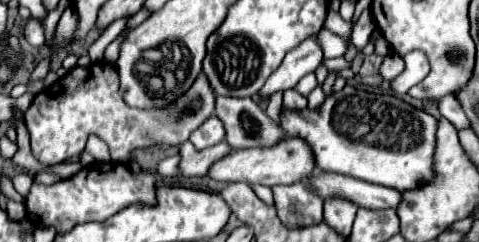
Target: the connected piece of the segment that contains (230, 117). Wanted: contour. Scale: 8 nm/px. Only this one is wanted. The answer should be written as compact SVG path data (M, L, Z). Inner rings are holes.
M216 96L214 114L224 122L226 140L234 150L272 146L282 138L282 128L252 98Z

